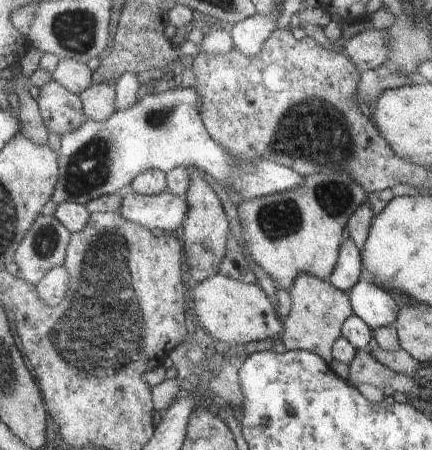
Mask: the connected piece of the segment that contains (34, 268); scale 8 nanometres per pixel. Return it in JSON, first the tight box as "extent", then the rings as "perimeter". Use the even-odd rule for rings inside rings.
{"extent":[16,215,72,284],"perimeter":[[[54,215],[39,217],[17,249],[16,275],[30,284],[40,284],[51,269],[64,265],[71,240],[72,232]]]}

